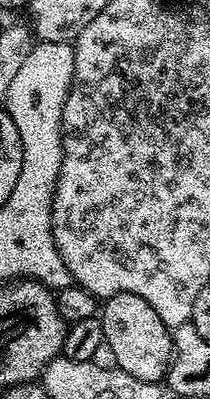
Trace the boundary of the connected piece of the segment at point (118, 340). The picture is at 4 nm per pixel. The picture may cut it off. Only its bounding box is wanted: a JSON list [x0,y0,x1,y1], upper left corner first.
[102,293,173,383]

